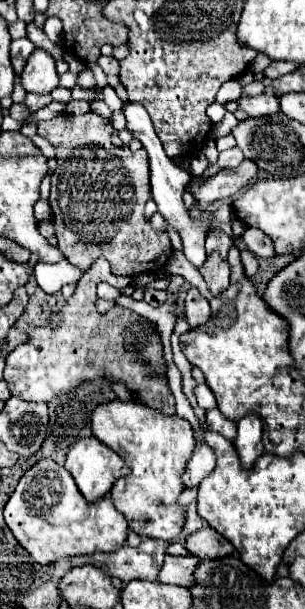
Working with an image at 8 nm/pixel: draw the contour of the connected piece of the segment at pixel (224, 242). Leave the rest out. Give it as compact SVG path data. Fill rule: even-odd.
M213 228L209 234L207 234L207 240L205 240L205 250L207 250L207 256L211 256L213 252L219 252L219 256L225 260L227 258L227 250L231 248L233 240L221 232L219 228Z

